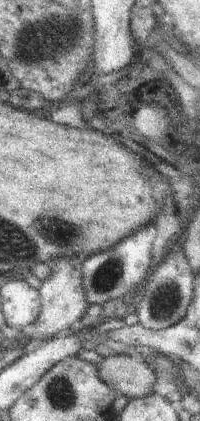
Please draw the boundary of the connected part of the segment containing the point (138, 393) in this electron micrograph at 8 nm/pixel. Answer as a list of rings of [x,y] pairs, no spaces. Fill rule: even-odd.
[[[129,355],[103,357],[103,361],[97,366],[101,380],[129,399],[147,397],[157,381],[152,364],[141,357]]]

